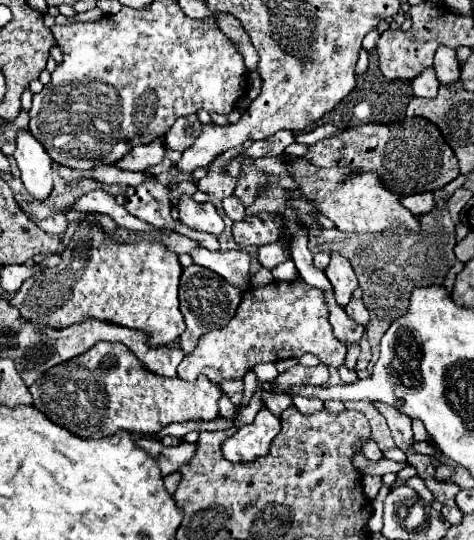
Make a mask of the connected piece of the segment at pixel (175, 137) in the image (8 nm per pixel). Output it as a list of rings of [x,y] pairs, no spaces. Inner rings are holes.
[[[196,114],[182,116],[164,134],[164,148],[184,152],[194,144],[194,140],[200,136],[200,132],[202,132],[202,124]]]

